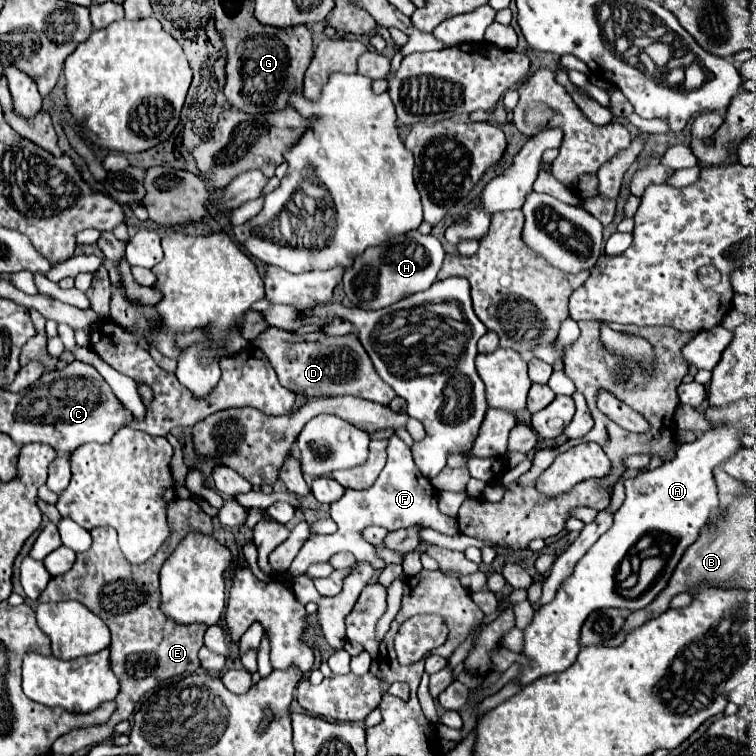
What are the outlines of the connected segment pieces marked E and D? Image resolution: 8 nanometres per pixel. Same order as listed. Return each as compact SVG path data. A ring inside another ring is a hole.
M174 500L168 504L168 524L170 524L170 538L164 546L152 556L146 564L130 564L126 562L124 554L118 550L116 530L114 528L92 528L92 546L88 552L76 556L72 570L62 576L50 578L48 586L42 590L40 602L58 602L58 600L78 600L90 612L96 612L104 624L112 632L110 644L110 664L114 674L120 680L120 694L116 696L116 712L104 726L90 726L72 730L70 734L60 736L52 744L54 754L74 754L82 748L94 746L108 738L114 738L114 728L118 722L128 720L134 712L134 704L154 686L160 682L186 676L200 670L198 650L202 648L202 638L208 626L190 624L180 626L172 624L170 618L160 614L160 590L158 590L158 572L164 560L176 550L176 546L192 532L200 532L204 536L212 534L212 516L208 516L194 500Z
M270 328L252 344L258 346L274 366L278 380L292 392L304 396L358 396L378 404L390 404L396 396L390 386L376 374L372 360L354 332L344 336L330 336L324 330L314 330L298 336L284 328ZM314 334L314 336L312 336ZM292 340L292 342L290 342Z

